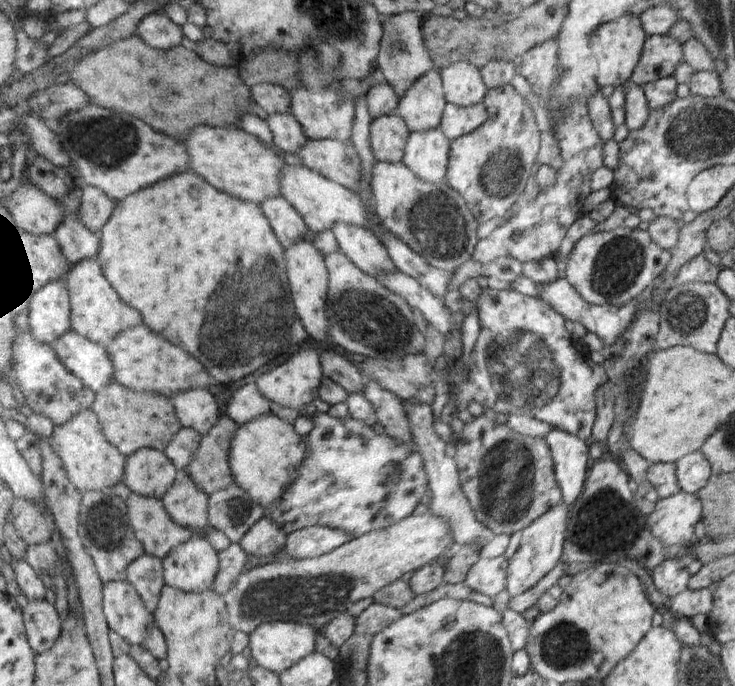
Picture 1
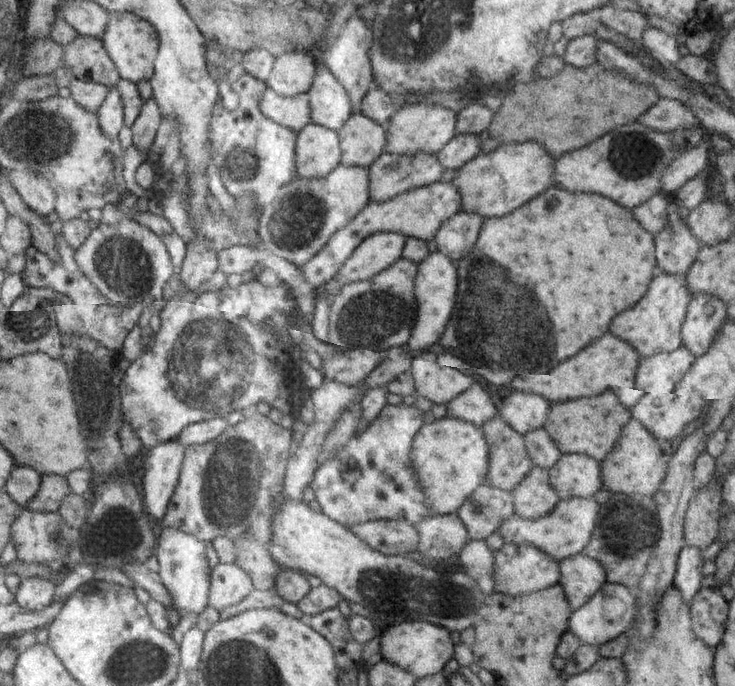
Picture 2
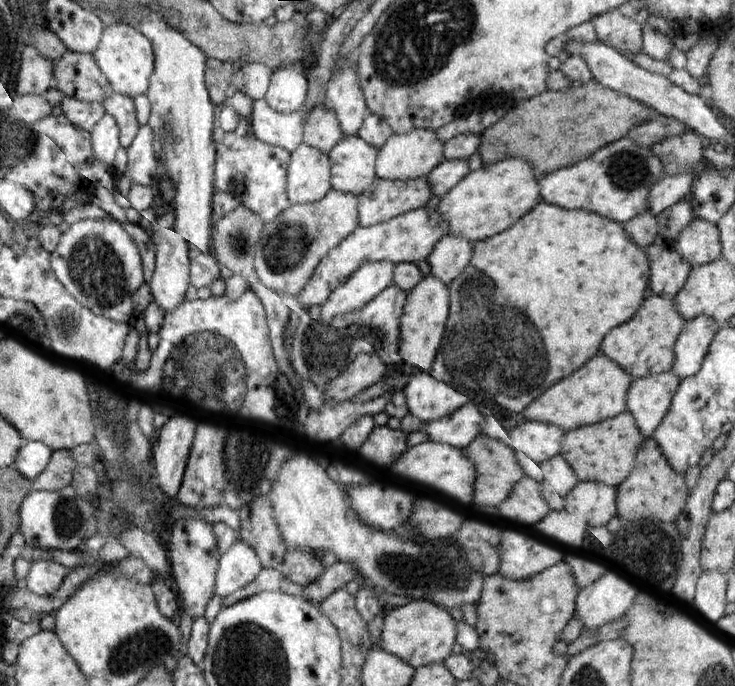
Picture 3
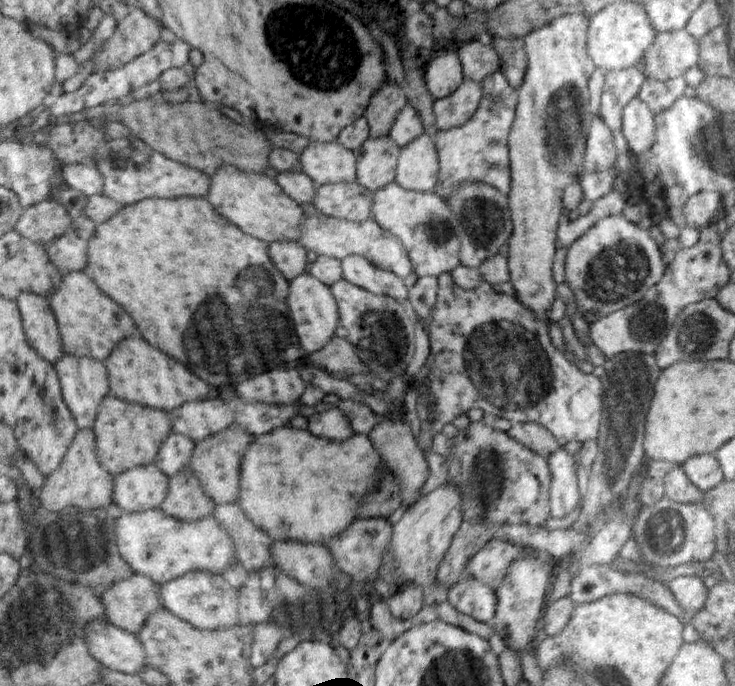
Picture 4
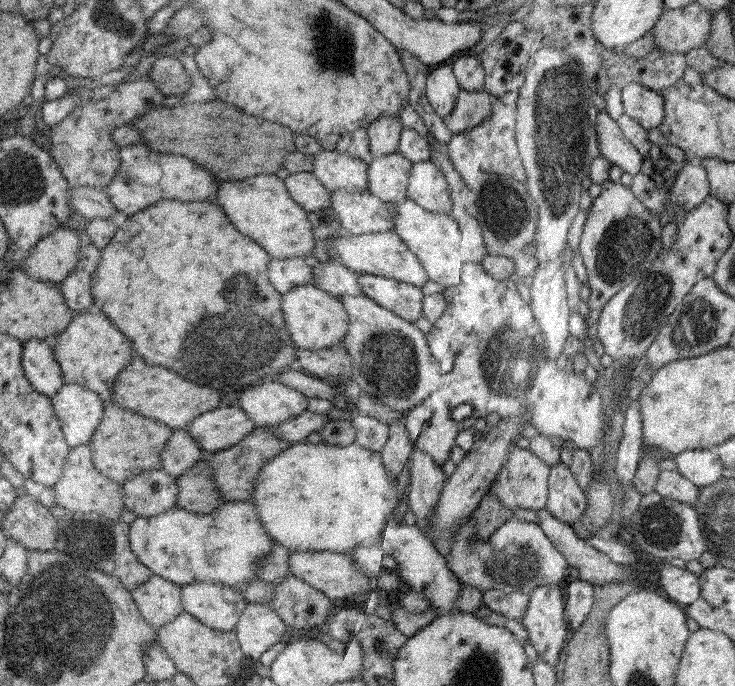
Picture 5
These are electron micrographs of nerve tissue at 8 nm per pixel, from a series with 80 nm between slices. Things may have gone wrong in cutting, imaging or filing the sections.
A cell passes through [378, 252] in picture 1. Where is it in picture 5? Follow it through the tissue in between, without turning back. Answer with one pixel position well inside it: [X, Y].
[403, 299]

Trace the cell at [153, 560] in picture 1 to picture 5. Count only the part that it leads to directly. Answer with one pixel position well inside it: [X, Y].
[159, 602]

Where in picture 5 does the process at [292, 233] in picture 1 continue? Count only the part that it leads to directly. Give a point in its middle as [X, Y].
[286, 274]

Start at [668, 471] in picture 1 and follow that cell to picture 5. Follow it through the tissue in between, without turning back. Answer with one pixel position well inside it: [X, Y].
[674, 486]

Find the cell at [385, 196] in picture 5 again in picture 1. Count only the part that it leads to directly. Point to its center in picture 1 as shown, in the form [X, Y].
[389, 136]

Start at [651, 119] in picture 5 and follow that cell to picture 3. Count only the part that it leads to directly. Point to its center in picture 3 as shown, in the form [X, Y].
[104, 137]

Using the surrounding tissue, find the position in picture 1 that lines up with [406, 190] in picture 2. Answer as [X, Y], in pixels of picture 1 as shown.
[339, 187]

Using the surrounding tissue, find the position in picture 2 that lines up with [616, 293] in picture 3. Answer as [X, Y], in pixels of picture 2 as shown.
[622, 276]

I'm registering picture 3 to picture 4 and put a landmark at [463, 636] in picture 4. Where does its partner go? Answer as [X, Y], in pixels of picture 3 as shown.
[242, 613]

